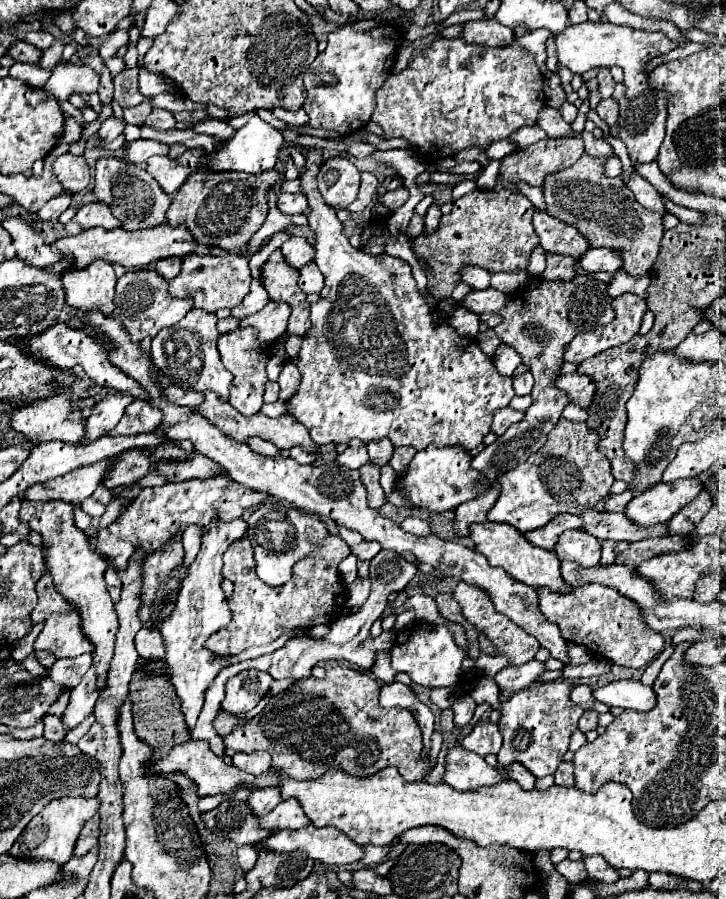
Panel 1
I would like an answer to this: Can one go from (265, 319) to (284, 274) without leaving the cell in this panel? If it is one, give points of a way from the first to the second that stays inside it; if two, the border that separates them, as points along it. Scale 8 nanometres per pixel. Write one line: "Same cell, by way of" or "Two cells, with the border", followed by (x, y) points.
Two cells, with the border (269, 301), (285, 302), (291, 308), (291, 314), (287, 325), (287, 332)

